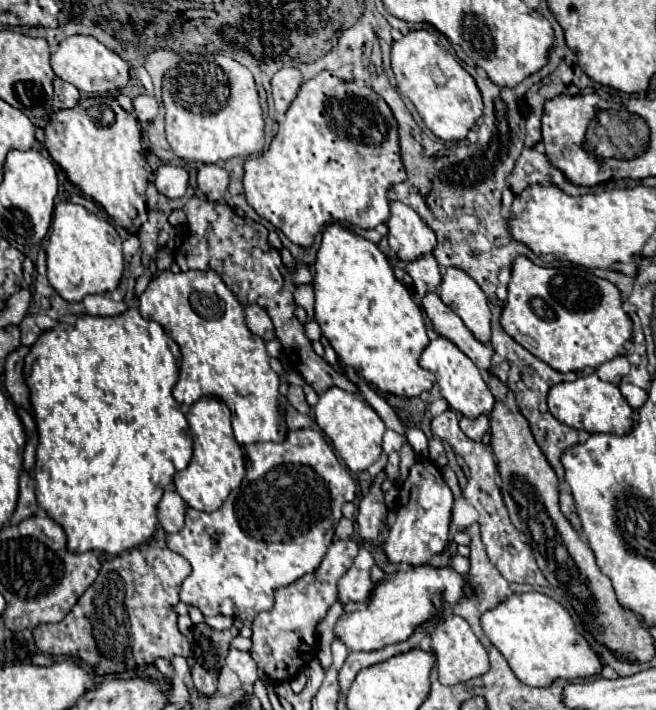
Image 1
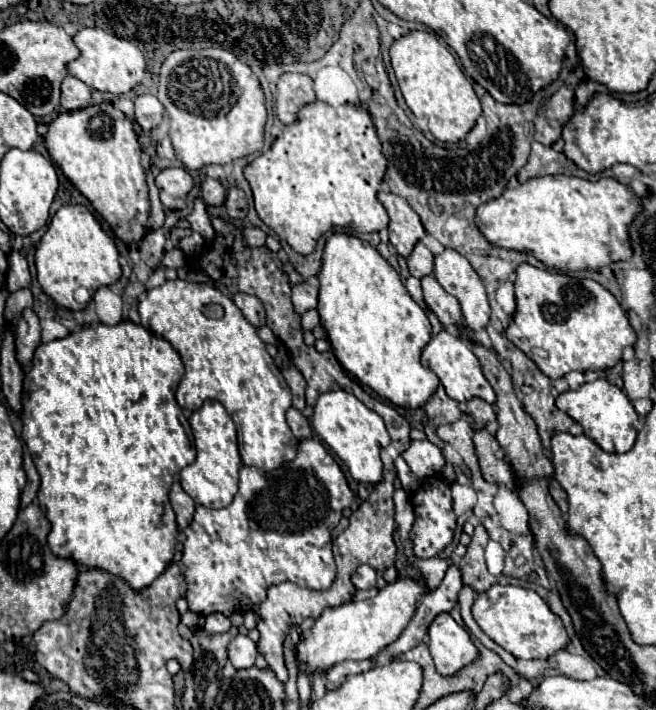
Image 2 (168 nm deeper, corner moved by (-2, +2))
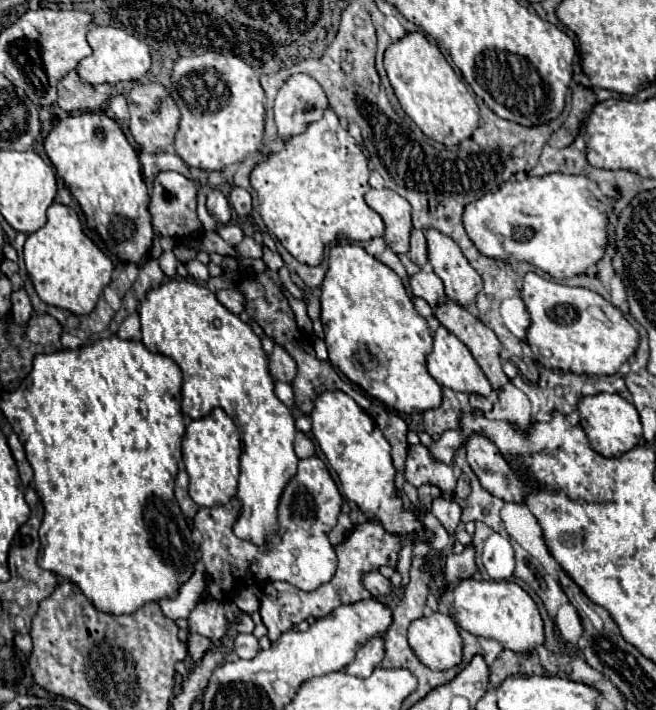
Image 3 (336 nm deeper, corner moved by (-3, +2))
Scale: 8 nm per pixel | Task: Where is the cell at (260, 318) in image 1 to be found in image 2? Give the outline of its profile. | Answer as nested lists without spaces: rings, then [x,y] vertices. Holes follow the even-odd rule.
[[[234,293],[232,301],[244,313],[246,321],[252,323],[254,327],[260,327],[260,325],[266,323],[266,313],[264,313],[264,307],[262,307],[258,297],[246,295],[246,293]]]

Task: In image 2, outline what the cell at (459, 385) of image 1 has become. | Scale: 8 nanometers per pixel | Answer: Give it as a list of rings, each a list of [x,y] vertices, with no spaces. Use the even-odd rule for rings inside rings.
[[[444,329],[436,337],[432,337],[430,343],[424,347],[422,365],[432,369],[440,377],[440,383],[444,385],[446,393],[452,399],[456,399],[458,403],[464,403],[464,401],[468,401],[472,397],[480,397],[480,399],[484,399],[488,403],[496,401],[496,395],[494,395],[490,383],[486,381],[482,369],[480,369],[480,363],[478,363],[476,355],[472,353],[470,345],[466,341],[462,341],[460,337],[444,331]]]

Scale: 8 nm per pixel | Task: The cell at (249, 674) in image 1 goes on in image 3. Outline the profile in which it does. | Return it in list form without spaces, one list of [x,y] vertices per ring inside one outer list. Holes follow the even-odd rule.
[[[237,633],[237,637],[233,639],[233,651],[241,659],[253,659],[259,653],[259,641],[253,635]]]

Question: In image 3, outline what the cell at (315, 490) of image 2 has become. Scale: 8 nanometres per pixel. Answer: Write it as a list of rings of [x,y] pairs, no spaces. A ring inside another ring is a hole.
[[[317,455],[301,459],[295,477],[281,493],[277,521],[279,531],[273,535],[267,547],[257,547],[233,533],[233,525],[241,515],[241,501],[233,497],[227,505],[203,507],[193,517],[193,525],[201,531],[201,561],[205,565],[205,597],[221,603],[233,601],[241,585],[257,585],[265,581],[287,581],[303,591],[313,591],[331,581],[337,569],[337,555],[327,539],[327,533],[335,527],[341,513],[343,497]]]

